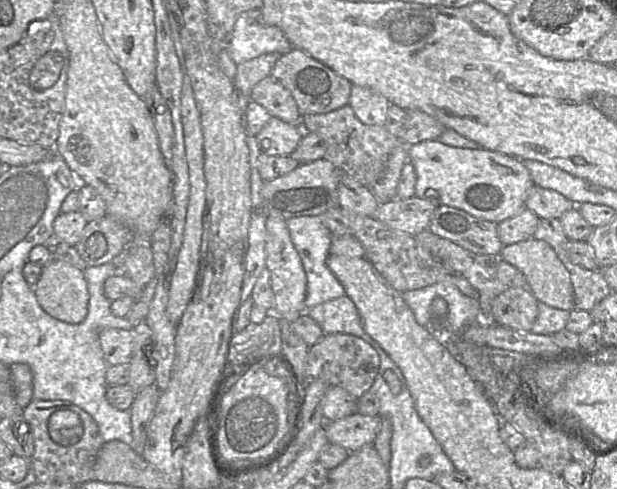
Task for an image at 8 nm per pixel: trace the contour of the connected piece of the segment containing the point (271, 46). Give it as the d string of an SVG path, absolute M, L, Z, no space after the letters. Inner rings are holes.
M239 17L231 34L228 53L239 65L267 53L285 55L292 48L280 28Z

